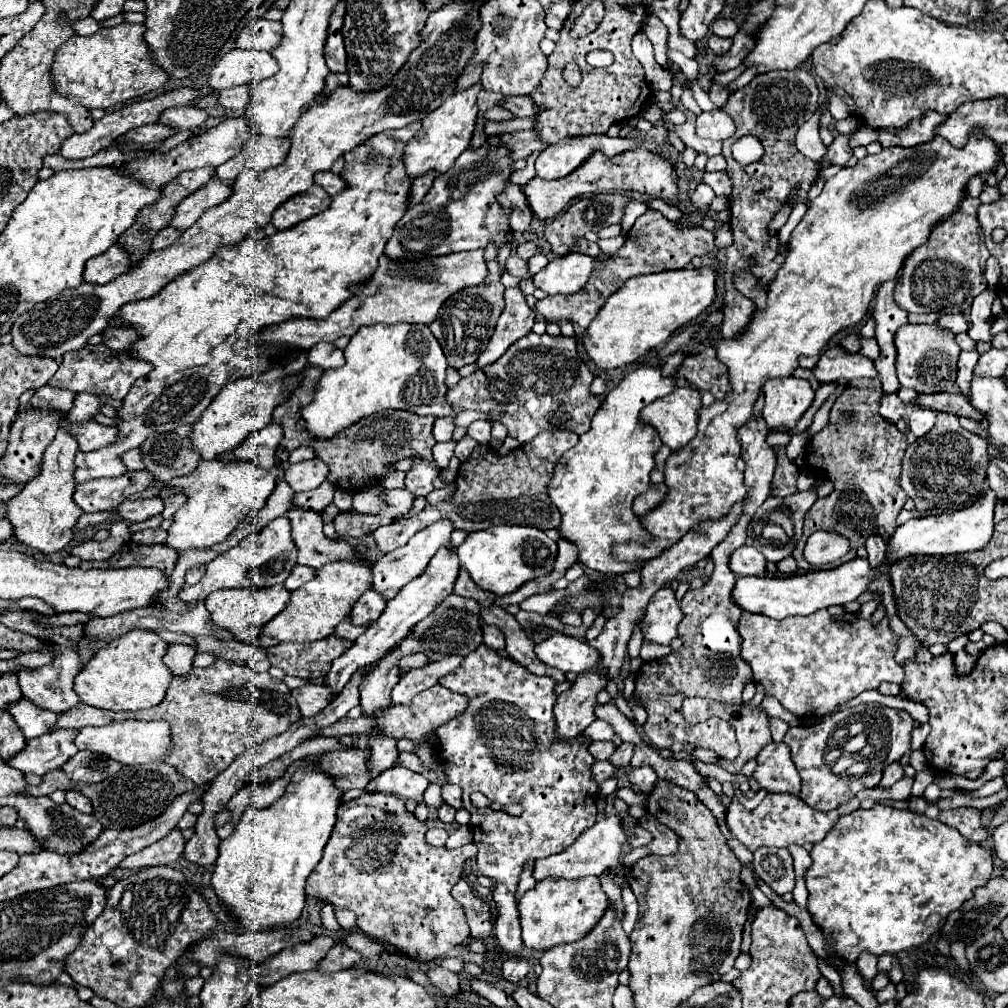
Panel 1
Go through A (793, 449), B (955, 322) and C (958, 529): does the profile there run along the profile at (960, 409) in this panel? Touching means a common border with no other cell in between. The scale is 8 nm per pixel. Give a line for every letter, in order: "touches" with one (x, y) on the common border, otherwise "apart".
A: apart
B: apart
C: apart

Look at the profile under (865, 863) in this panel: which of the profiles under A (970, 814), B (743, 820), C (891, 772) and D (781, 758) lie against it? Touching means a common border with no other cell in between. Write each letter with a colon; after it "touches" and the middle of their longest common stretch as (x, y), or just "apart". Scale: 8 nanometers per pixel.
A: touches (959, 832)
B: touches (836, 821)
C: apart
D: apart

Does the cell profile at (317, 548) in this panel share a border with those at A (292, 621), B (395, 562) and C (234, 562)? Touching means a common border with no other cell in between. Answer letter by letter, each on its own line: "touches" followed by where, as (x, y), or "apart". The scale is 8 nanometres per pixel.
A: touches (334, 561)
B: apart
C: touches (292, 538)

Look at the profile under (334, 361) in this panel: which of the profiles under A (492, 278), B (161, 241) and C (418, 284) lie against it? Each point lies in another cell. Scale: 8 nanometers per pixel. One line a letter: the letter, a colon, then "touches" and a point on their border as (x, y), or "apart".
A: apart
B: apart
C: touches (319, 343)

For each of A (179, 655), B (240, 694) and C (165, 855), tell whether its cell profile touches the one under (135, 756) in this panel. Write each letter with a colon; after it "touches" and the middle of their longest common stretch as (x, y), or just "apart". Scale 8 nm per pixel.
A: apart
B: touches (139, 720)
C: apart

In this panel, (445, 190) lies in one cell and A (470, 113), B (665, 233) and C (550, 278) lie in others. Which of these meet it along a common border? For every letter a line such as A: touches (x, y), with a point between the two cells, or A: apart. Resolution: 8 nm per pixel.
A: touches (454, 162)
B: apart
C: apart

